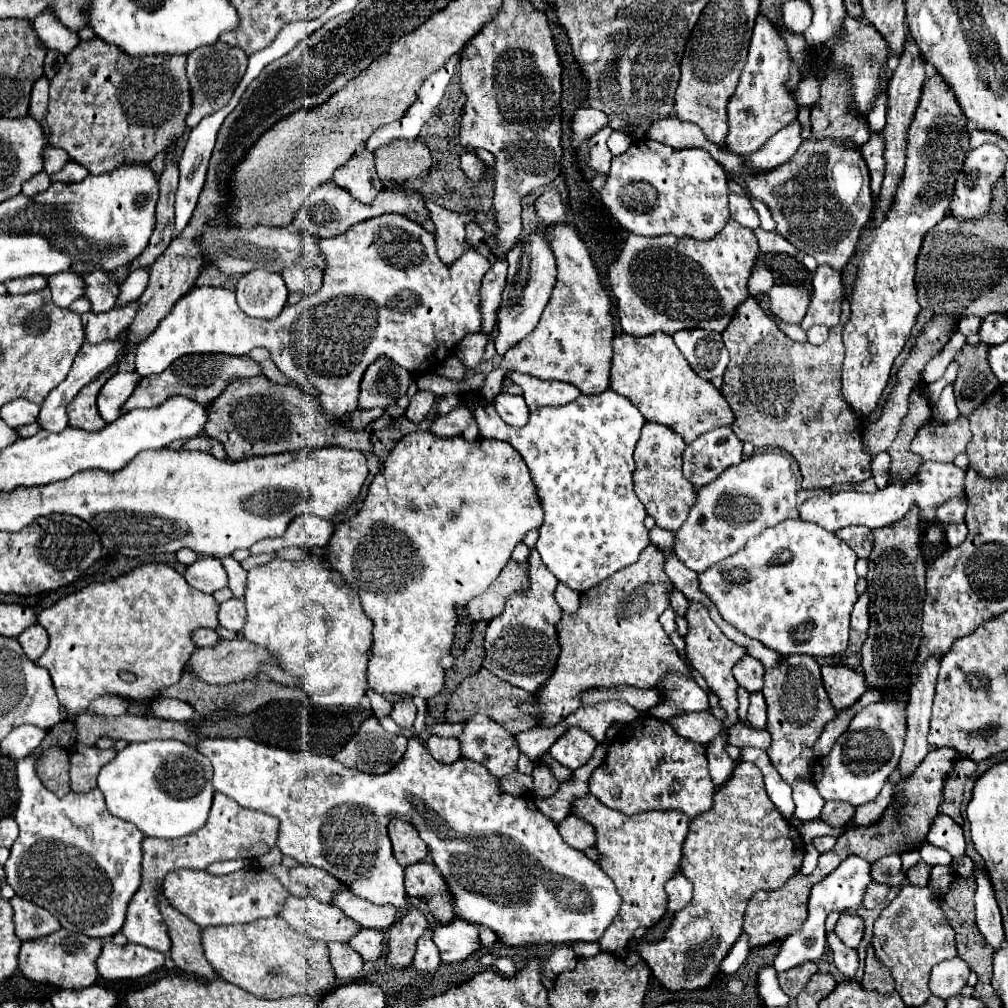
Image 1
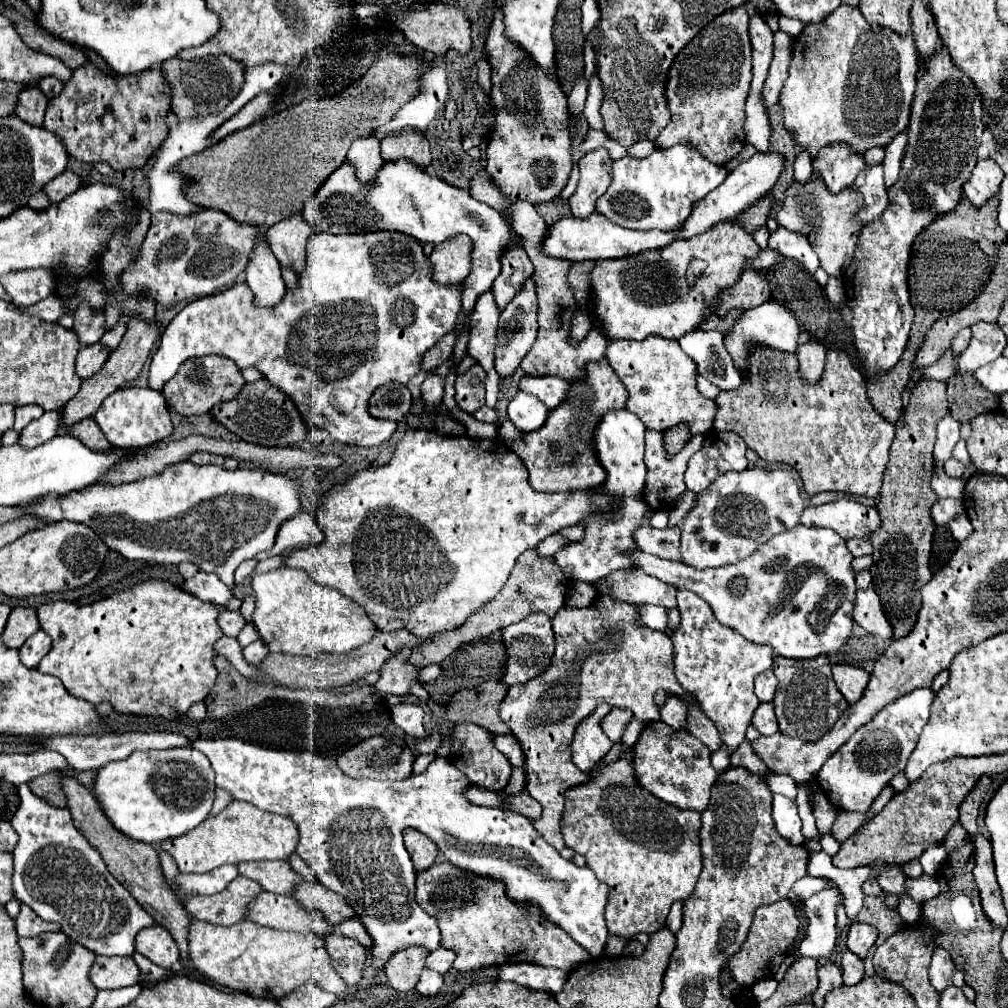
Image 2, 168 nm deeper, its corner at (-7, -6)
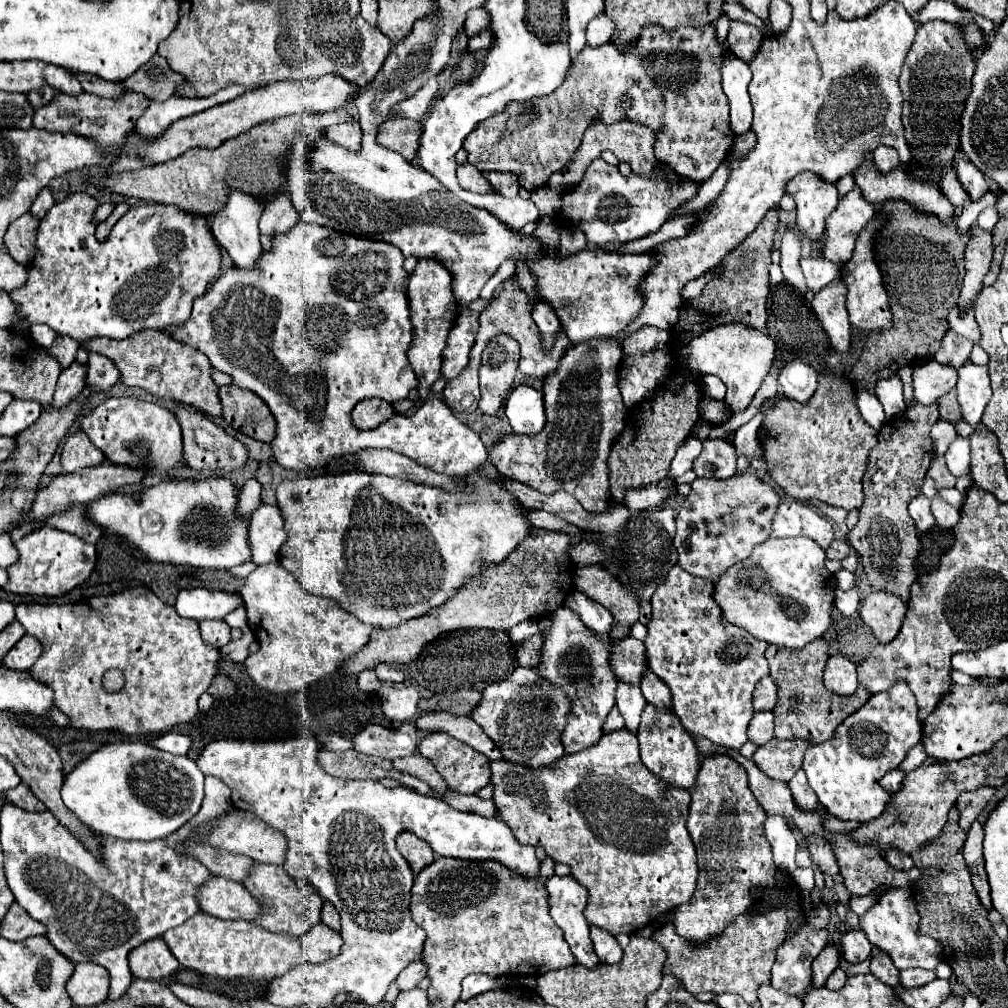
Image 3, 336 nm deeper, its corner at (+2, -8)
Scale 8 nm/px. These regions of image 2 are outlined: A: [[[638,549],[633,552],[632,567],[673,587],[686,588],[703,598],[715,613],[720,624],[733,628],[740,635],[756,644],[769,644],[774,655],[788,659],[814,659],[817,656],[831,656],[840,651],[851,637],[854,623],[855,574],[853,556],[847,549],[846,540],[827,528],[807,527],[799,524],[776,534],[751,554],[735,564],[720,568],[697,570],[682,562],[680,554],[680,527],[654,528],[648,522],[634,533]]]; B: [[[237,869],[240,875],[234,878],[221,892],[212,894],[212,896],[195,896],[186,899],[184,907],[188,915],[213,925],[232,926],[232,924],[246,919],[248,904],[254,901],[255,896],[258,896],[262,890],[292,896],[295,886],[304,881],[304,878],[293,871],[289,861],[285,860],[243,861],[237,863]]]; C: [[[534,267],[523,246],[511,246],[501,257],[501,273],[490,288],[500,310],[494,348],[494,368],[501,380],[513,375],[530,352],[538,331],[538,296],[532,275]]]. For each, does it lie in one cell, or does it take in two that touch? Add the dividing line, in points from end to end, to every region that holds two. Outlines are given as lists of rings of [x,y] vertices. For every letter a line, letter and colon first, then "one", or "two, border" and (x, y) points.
A: two, border (638, 549), (658, 555), (664, 559), (681, 562)
B: two, border (239, 875), (252, 879), (262, 889)
C: two, border (531, 279), (522, 286), (511, 301), (500, 311)

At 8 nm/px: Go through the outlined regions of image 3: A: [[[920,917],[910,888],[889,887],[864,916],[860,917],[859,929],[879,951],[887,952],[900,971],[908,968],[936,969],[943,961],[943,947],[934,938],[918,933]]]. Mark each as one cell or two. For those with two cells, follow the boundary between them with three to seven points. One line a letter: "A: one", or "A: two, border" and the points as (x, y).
A: one

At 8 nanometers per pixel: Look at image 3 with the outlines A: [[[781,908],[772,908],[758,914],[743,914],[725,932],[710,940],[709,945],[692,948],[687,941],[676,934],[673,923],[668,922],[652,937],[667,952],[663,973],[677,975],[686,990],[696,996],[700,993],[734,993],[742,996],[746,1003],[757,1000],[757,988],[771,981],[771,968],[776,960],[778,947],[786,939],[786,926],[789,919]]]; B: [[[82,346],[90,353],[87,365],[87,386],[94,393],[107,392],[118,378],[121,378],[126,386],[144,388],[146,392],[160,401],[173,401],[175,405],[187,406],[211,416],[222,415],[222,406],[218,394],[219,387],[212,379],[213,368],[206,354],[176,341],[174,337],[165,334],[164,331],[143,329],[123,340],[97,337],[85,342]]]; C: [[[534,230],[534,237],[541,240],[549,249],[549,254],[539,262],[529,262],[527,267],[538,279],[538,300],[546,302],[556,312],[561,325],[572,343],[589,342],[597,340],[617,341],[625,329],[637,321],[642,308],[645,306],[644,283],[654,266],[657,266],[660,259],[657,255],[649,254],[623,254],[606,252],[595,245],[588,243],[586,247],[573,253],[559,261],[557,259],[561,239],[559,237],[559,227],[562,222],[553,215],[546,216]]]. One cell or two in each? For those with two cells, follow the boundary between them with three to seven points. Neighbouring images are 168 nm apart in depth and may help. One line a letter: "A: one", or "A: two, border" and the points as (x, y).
A: one
B: two, border (89, 352), (95, 351), (105, 355), (115, 365), (121, 377)
C: one

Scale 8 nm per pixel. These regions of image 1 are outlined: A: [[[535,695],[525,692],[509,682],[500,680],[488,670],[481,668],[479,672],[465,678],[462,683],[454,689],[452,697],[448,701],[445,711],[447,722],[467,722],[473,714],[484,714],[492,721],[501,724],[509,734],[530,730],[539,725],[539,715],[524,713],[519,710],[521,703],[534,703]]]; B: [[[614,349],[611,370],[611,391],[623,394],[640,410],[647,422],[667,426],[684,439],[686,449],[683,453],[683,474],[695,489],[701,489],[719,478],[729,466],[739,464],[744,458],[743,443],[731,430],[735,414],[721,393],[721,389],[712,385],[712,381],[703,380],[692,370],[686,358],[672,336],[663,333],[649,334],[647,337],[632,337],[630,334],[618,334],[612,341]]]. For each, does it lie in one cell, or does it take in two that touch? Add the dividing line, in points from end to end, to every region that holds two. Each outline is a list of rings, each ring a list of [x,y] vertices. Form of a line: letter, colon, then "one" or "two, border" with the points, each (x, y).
A: one
B: two, border (730, 429), (726, 426), (709, 429), (686, 444)

